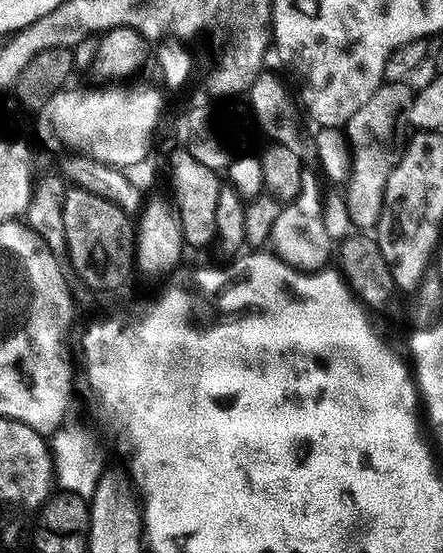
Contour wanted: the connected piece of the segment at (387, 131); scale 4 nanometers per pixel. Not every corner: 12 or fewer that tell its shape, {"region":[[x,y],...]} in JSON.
{"region":[[387,83],[346,123],[346,215],[377,228],[415,88]]}

